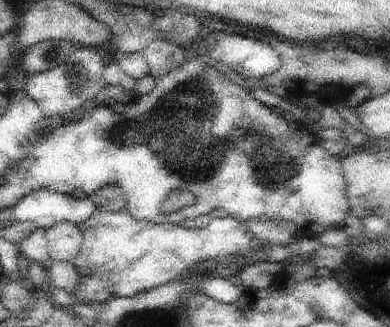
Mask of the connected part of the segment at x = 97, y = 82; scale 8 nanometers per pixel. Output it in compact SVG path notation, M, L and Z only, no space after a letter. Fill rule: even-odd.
M77 46L61 65L29 75L24 89L40 107L44 116L52 117L58 113L67 115L71 111L80 111L87 100L92 100L106 86L107 82L102 77L105 68L102 49Z

